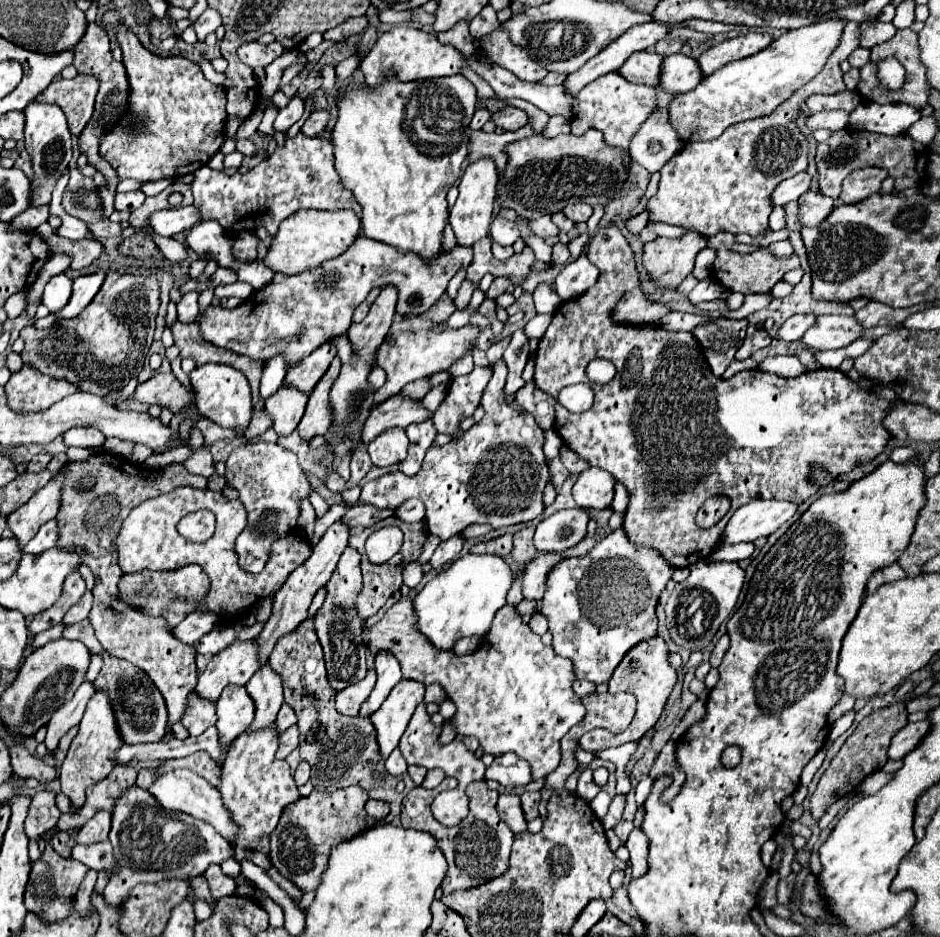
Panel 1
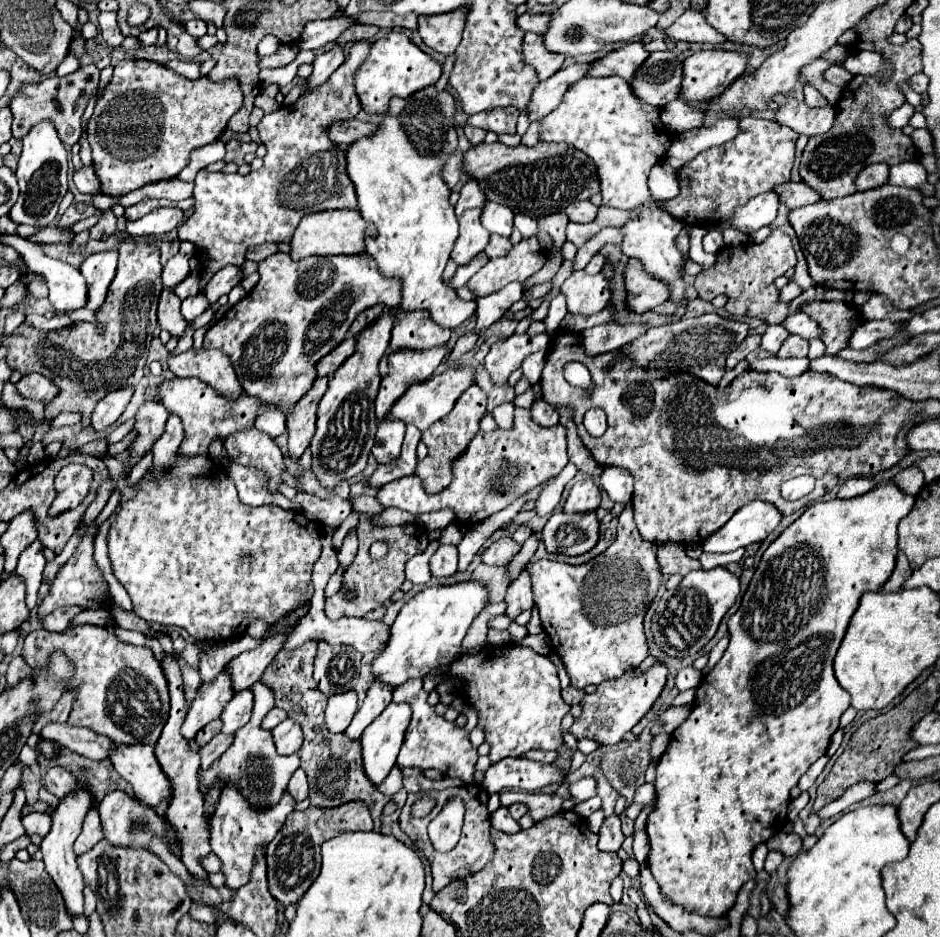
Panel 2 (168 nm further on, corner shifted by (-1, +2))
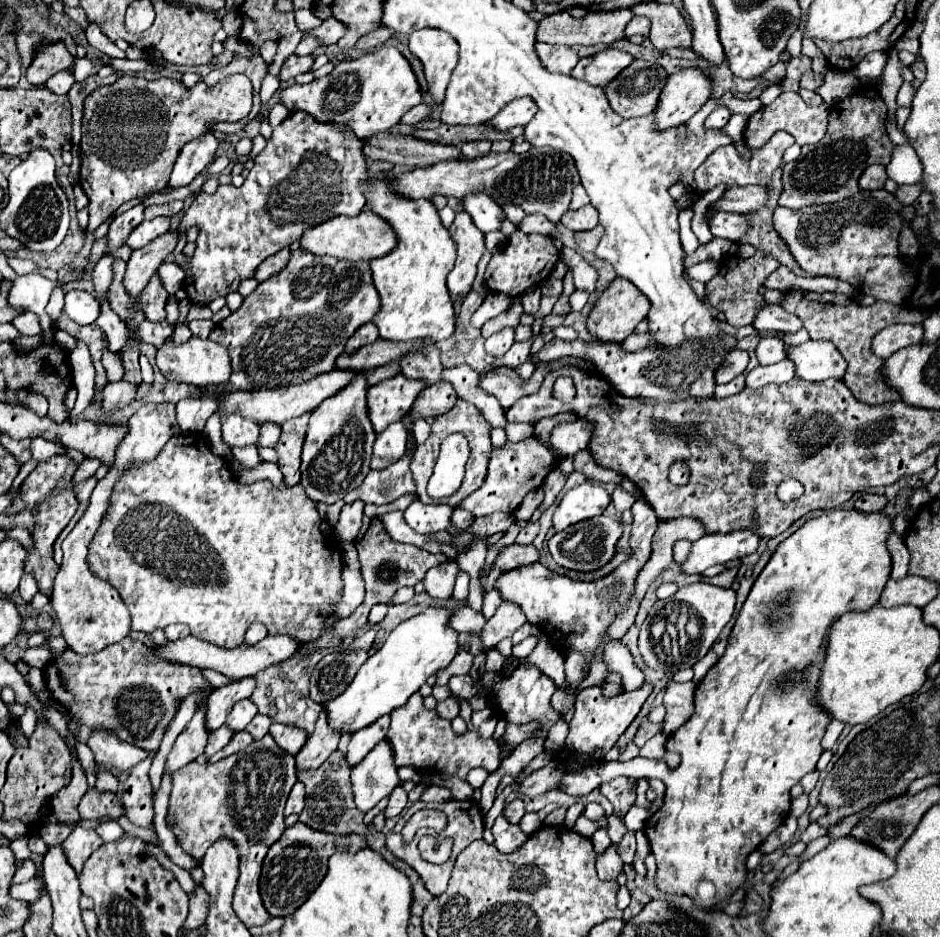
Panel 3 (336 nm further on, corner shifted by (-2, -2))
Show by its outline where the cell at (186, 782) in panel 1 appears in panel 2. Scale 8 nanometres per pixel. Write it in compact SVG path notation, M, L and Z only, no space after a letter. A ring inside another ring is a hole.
M119 746L111 754L111 762L115 770L133 786L133 792L141 802L149 806L159 806L161 802L171 804L173 786L157 762L153 746Z

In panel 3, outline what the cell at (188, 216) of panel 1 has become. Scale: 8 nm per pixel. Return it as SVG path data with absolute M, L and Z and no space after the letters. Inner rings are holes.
M154 218L154 220L144 220L140 226L132 230L132 234L126 238L126 246L132 250L142 248L144 244L152 242L156 236L162 236L170 228L170 218Z

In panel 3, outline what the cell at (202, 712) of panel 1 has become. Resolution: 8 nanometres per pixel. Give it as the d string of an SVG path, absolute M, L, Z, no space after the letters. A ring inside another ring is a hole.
M224 724L222 728L218 728L216 732L210 734L208 746L206 746L206 752L204 752L204 754L210 758L210 756L216 754L218 750L222 750L222 748L232 740L232 736L234 736L234 730L230 730L230 728Z

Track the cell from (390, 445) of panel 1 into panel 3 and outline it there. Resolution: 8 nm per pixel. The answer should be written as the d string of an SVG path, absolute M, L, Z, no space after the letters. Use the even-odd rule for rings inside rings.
M402 422L390 424L382 434L376 436L370 468L382 470L382 468L390 466L392 462L400 460L404 456L404 452L406 452L406 430L404 430Z

